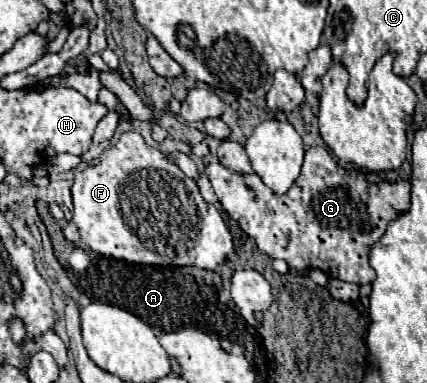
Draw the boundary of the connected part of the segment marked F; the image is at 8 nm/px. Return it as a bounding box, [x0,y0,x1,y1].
[72,132,234,270]

